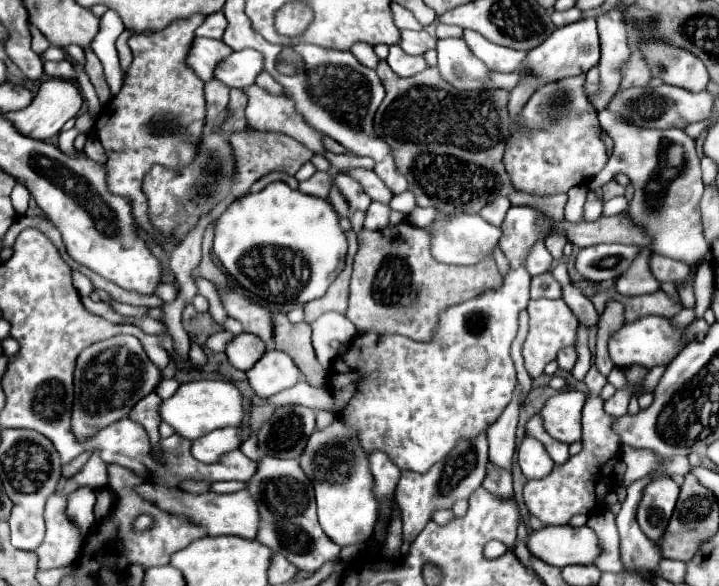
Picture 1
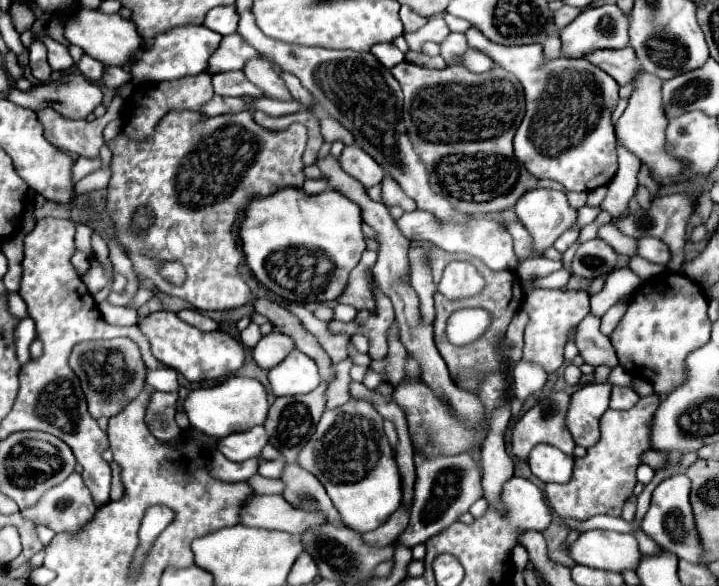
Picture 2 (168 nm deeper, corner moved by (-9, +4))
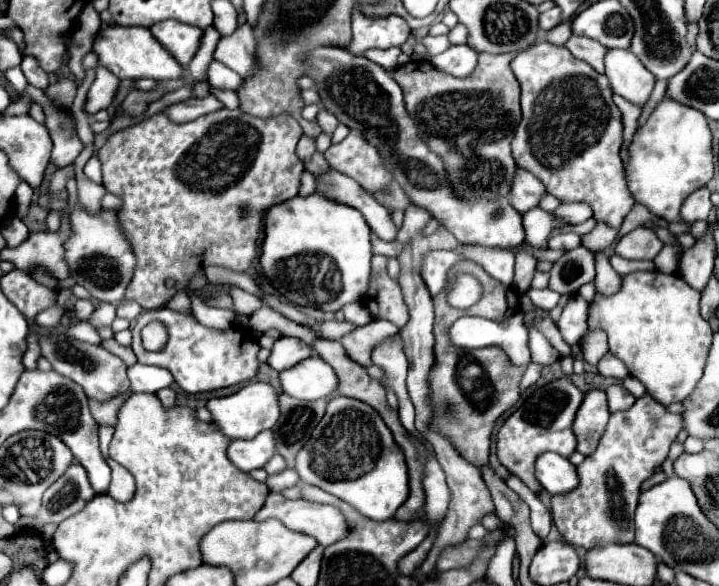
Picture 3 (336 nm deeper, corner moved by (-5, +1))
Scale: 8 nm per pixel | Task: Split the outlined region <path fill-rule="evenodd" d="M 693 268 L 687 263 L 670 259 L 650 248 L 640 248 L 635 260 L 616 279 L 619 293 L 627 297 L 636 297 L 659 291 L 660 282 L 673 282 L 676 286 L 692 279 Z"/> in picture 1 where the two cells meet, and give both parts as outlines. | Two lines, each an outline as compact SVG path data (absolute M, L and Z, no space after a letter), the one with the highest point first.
M640 248L628 270L615 280L617 291L623 296L636 297L659 291L660 282L651 274L648 256L650 248Z
M650 251L648 266L651 269L651 274L659 282L671 281L678 286L692 279L692 266L676 259L670 259L670 257L661 255L660 252Z

